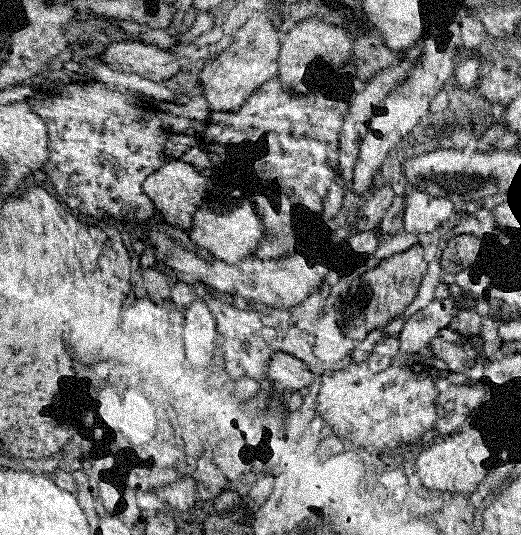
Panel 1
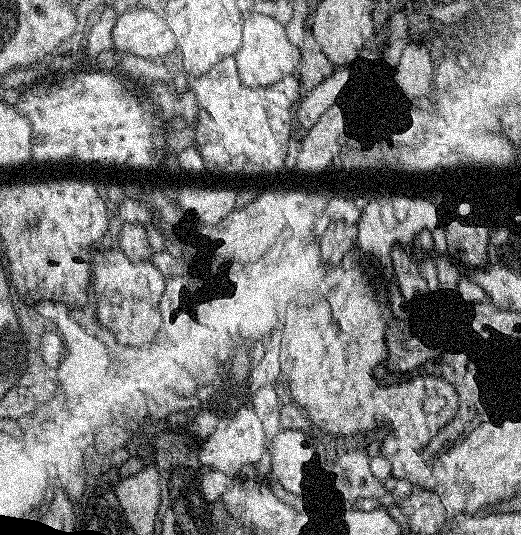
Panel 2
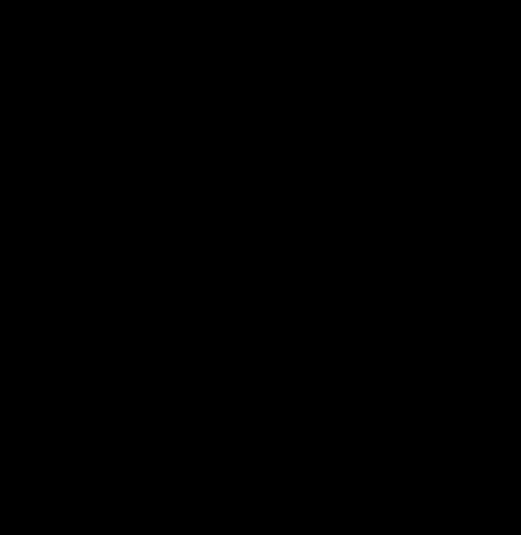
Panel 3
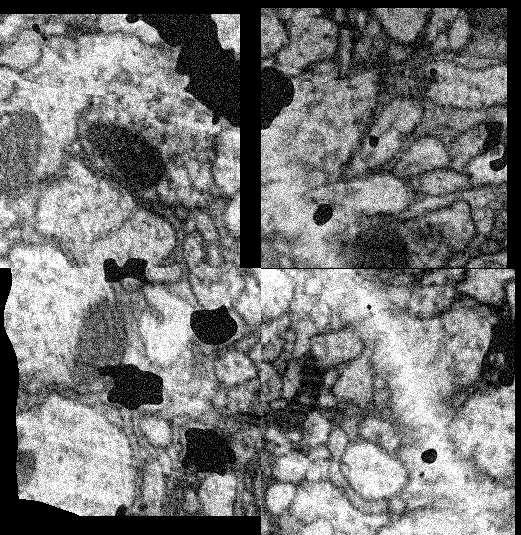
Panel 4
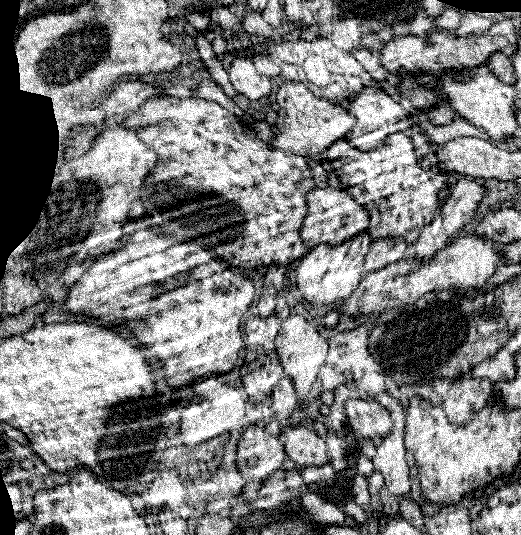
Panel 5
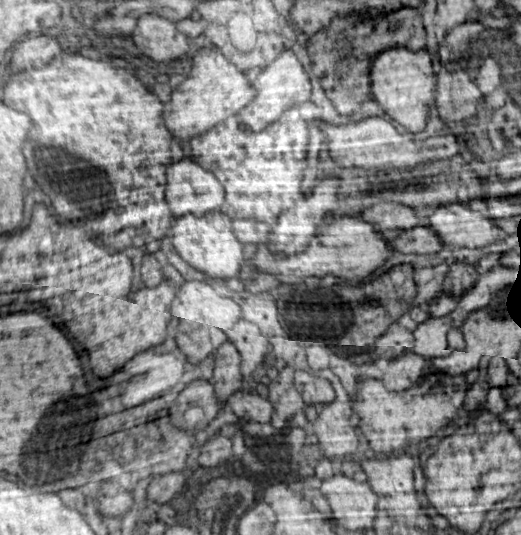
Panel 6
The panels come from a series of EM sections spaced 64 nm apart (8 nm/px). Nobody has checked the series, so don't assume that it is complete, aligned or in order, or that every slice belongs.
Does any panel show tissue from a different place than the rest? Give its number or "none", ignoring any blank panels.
none

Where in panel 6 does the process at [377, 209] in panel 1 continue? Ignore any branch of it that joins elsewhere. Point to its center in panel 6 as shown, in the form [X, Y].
[393, 219]

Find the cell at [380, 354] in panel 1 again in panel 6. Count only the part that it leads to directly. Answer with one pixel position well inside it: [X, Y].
[404, 373]

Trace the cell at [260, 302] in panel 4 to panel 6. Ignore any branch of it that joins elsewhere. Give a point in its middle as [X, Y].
[227, 380]

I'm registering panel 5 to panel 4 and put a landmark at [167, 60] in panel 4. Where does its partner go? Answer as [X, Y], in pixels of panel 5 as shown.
[240, 124]

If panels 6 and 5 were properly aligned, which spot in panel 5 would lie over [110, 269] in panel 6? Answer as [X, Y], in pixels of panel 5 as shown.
[233, 289]

